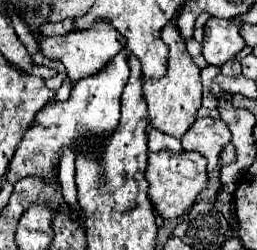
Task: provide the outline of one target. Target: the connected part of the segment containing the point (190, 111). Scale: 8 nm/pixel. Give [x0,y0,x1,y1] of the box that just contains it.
[143,20,201,138]

